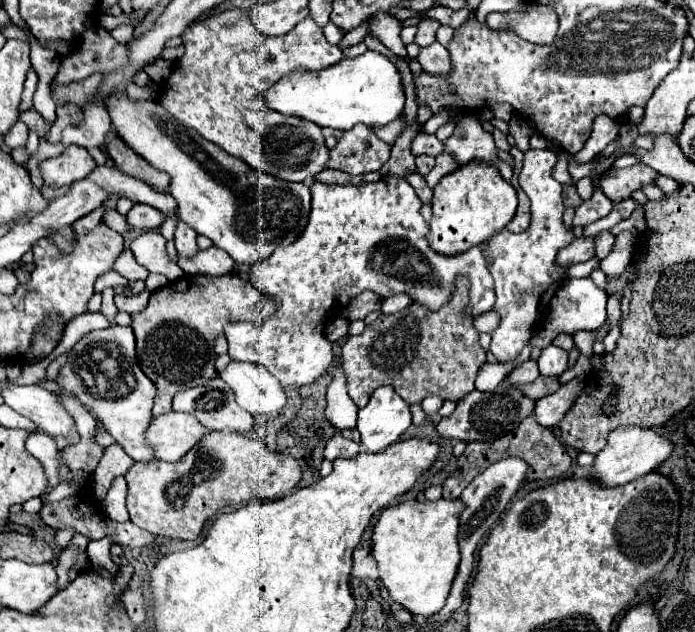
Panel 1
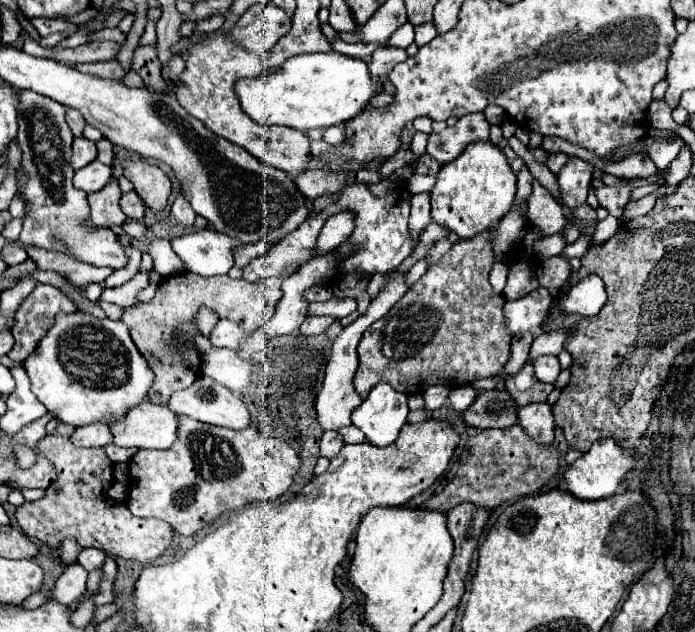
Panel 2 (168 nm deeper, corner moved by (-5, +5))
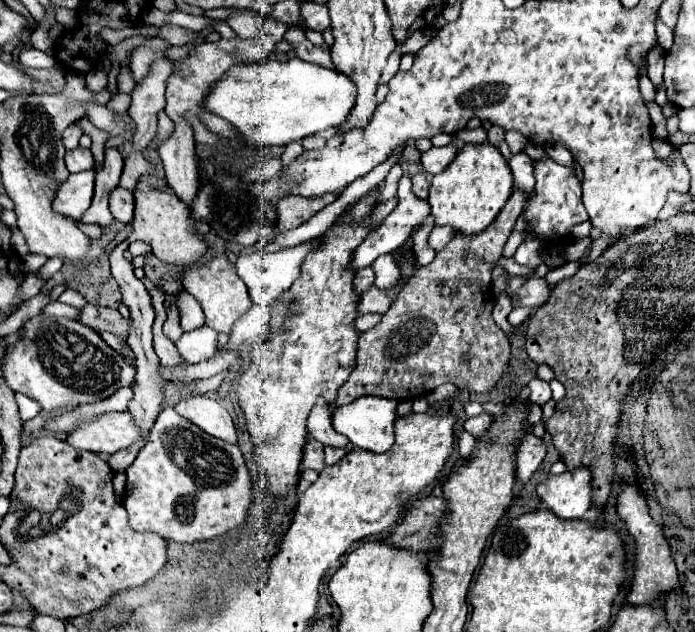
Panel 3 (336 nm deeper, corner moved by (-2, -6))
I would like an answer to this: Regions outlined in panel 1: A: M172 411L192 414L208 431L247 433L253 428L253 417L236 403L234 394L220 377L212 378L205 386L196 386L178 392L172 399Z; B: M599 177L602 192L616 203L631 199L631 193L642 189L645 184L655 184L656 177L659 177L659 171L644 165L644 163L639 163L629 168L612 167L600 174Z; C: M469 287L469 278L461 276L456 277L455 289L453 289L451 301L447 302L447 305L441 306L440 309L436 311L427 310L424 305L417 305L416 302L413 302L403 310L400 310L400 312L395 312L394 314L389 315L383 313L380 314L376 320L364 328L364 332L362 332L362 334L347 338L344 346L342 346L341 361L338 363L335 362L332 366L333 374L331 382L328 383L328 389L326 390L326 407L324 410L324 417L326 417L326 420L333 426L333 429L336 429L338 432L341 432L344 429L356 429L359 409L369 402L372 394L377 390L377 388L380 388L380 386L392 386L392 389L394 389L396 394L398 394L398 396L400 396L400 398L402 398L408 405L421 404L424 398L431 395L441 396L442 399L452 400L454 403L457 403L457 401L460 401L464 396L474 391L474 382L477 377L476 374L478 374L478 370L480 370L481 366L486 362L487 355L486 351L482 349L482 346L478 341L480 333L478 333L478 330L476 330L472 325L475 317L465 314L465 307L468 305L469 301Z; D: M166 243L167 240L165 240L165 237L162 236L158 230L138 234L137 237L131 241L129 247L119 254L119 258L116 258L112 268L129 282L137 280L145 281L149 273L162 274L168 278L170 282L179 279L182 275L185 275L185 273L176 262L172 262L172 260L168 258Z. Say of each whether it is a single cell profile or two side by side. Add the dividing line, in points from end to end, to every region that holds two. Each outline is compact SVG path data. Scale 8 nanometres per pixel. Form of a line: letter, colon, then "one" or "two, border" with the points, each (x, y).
A: one
B: one
C: two, border (340, 362), (346, 379), (347, 394), (358, 409)
D: two, border (128, 247), (135, 259), (149, 272)

